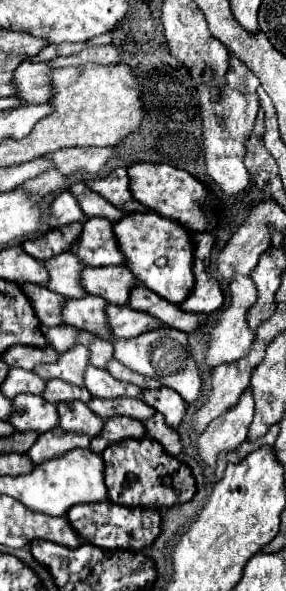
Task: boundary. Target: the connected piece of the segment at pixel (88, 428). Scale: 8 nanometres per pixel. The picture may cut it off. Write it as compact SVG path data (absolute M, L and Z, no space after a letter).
M75 400L75 402L59 402L57 404L59 414L59 426L67 432L79 432L93 438L103 430L103 418L99 418L95 412L87 408L87 404Z

